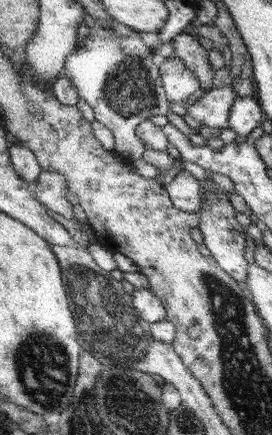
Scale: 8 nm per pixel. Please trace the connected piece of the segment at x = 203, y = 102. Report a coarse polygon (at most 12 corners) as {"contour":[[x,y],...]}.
{"contour":[[233,86],[208,91],[187,107],[202,125],[228,129],[240,96]]}

